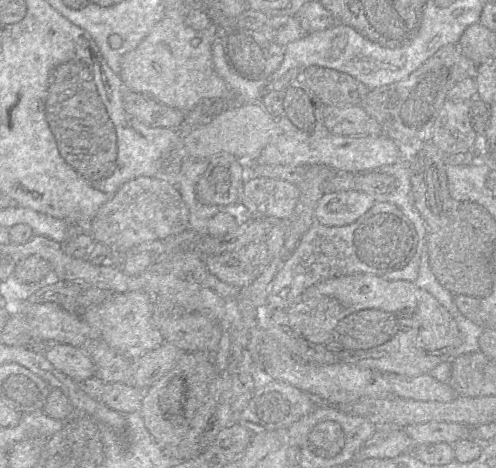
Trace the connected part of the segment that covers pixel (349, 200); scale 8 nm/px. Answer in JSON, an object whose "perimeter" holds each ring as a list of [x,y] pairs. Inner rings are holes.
{"perimeter":[[[360,191],[325,193],[315,209],[315,222],[323,226],[350,225],[374,205],[374,197]]]}

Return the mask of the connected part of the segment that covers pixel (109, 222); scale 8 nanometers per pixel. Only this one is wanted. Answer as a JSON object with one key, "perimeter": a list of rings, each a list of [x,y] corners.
{"perimeter":[[[139,177],[125,183],[107,203],[102,205],[89,224],[95,241],[108,246],[115,255],[124,255],[131,248],[145,242],[161,241],[189,228],[190,211],[177,188],[166,178]]]}

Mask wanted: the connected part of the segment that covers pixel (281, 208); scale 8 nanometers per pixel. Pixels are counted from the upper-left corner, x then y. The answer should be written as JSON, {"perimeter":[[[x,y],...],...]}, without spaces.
{"perimeter":[[[268,177],[247,178],[242,190],[242,203],[251,217],[272,217],[288,220],[298,205],[297,184]]]}

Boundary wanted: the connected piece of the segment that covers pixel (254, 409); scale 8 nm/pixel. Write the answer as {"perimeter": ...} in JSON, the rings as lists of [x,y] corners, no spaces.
{"perimeter":[[[275,380],[264,387],[254,390],[253,399],[240,414],[238,423],[253,434],[287,429],[290,425],[310,414],[318,404],[319,401],[308,393],[286,382]]]}

